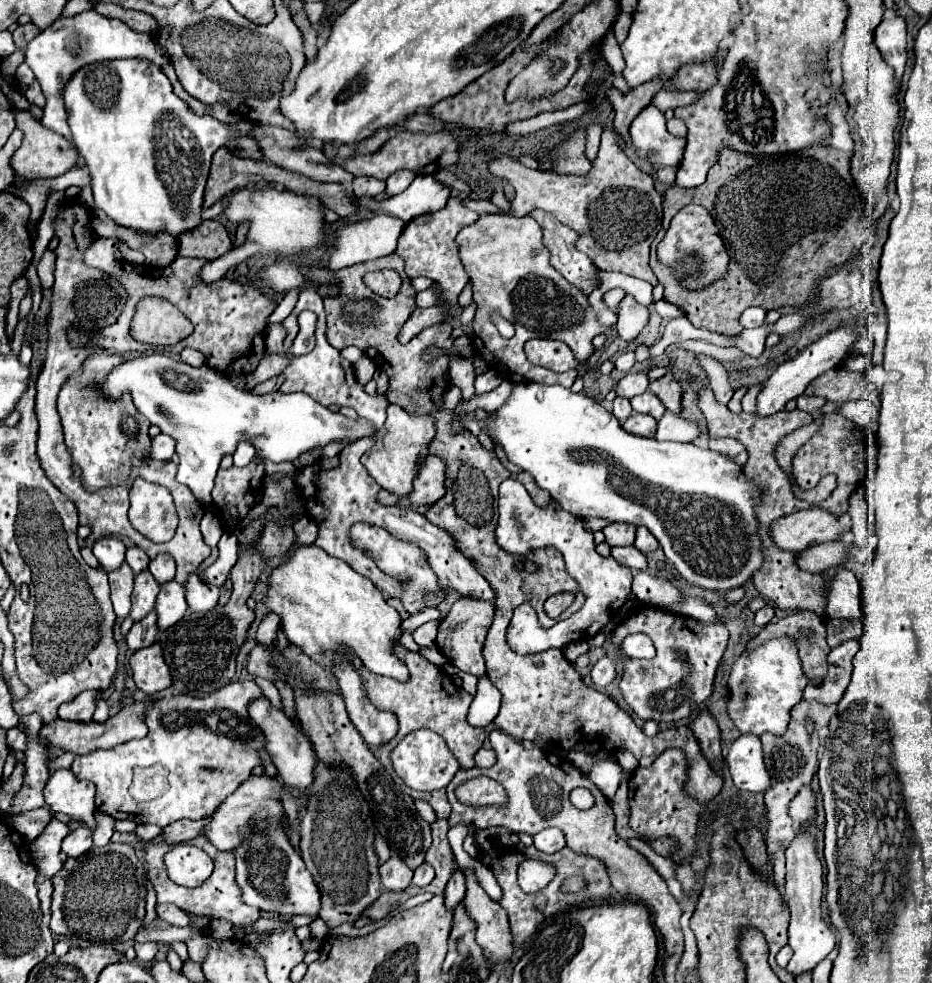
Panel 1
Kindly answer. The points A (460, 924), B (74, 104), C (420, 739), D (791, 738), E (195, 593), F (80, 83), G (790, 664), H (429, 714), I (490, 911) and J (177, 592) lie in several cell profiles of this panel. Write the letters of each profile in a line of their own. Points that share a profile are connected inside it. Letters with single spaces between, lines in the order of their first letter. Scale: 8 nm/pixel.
A
B F
C
D
E
G
H
I
J

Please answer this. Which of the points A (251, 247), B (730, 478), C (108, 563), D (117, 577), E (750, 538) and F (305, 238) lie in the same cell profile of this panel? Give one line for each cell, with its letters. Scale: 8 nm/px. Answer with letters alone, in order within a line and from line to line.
A F
B E
C
D

